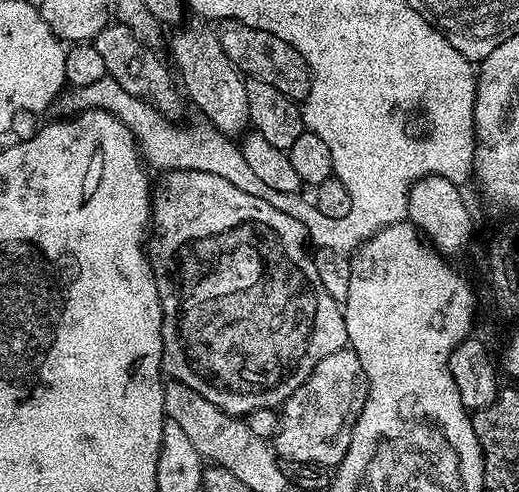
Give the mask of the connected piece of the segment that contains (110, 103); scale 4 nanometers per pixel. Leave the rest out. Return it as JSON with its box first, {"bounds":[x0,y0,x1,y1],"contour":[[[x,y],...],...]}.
{"bounds":[64,75,269,201],"contour":[[[108,75],[99,79],[99,83],[91,83],[82,89],[70,88],[64,94],[64,101],[66,107],[73,109],[72,111],[102,109],[118,117],[132,131],[142,158],[150,166],[153,164],[155,168],[161,169],[160,171],[170,169],[207,171],[207,175],[219,175],[219,179],[235,183],[235,187],[239,187],[239,191],[247,191],[247,195],[255,195],[264,201],[267,199],[269,189],[260,179],[255,179],[255,175],[251,175],[251,167],[247,167],[247,159],[243,159],[240,144],[232,136],[219,132],[214,125],[208,123],[177,125],[181,123],[160,113],[140,97],[133,97],[114,77]]]}

